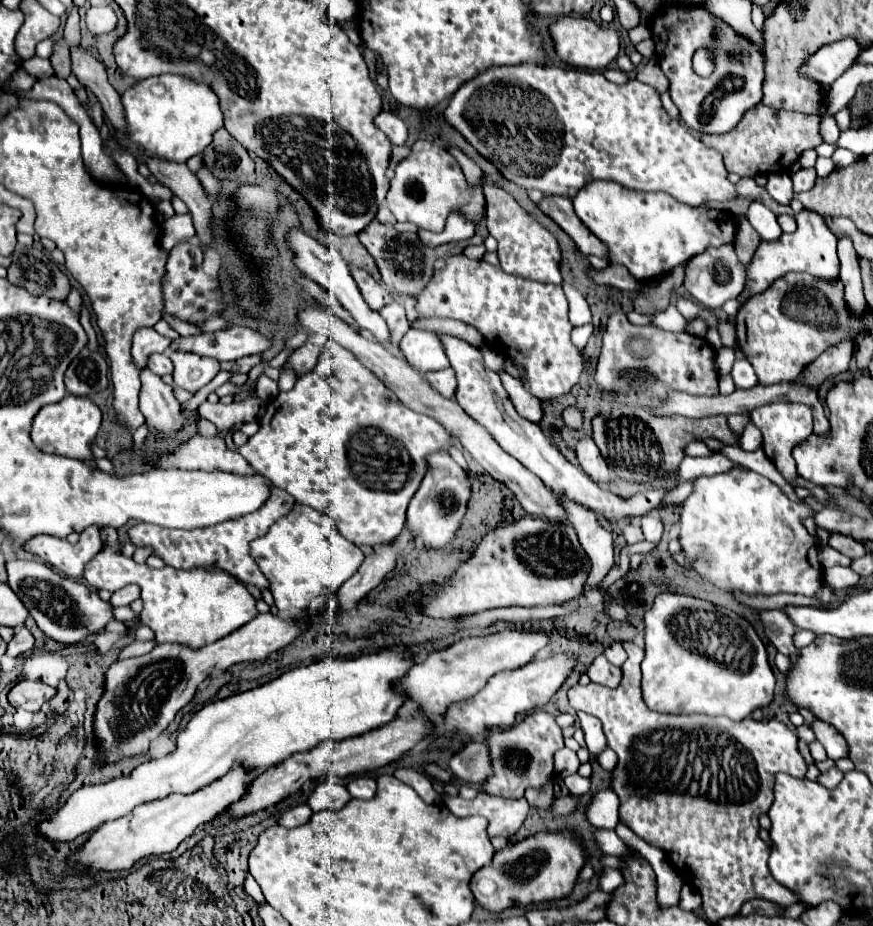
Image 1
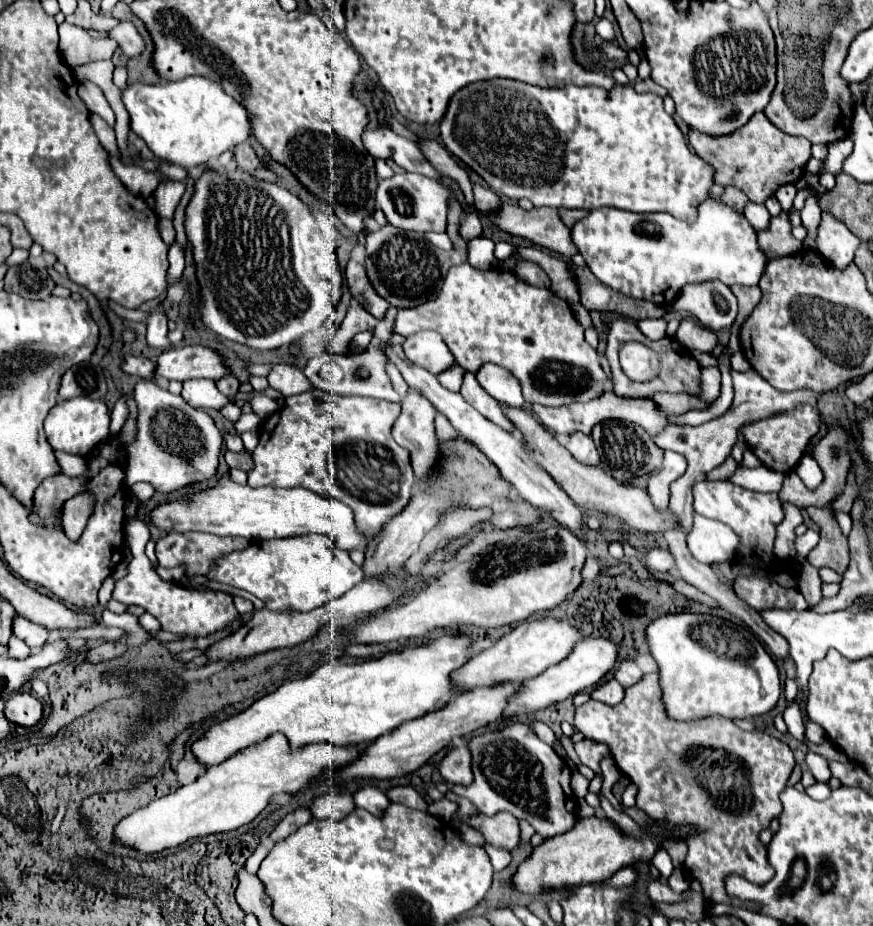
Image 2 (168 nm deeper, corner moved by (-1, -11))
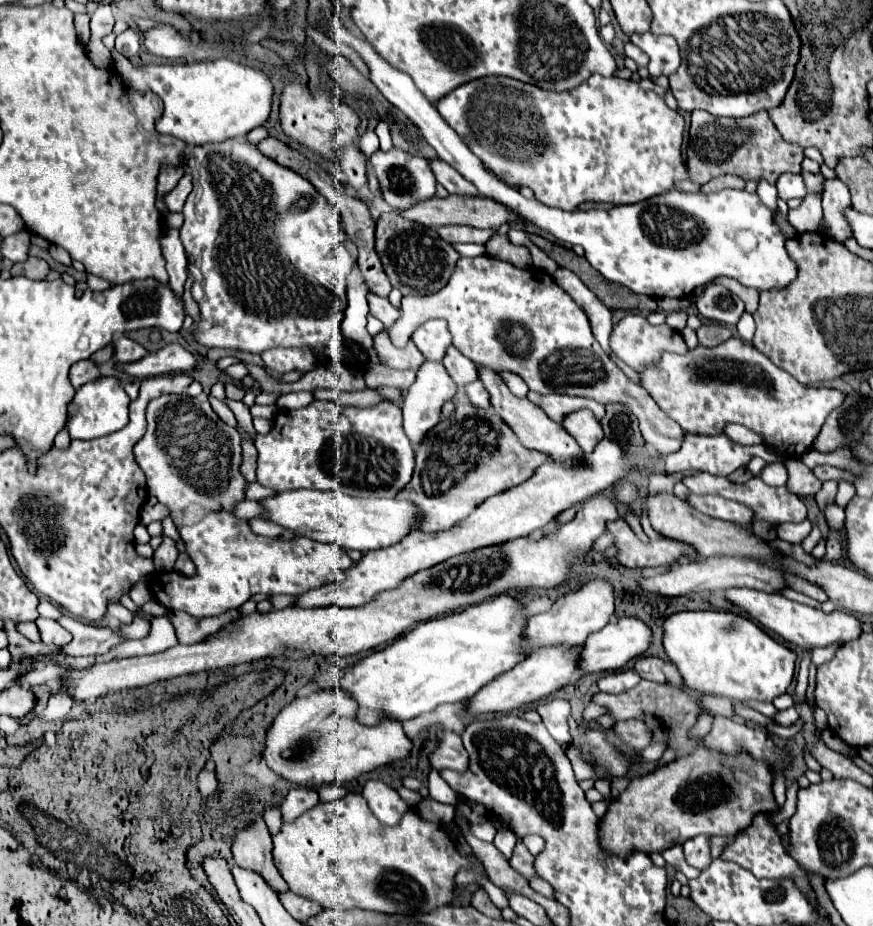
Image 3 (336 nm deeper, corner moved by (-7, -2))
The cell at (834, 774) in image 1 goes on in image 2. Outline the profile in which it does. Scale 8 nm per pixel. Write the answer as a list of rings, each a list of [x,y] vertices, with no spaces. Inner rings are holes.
[[[816,782],[814,786],[806,788],[806,792],[808,792],[812,798],[816,798],[816,800],[824,800],[824,798],[830,796],[830,786],[828,786],[828,784],[820,784],[820,782]]]

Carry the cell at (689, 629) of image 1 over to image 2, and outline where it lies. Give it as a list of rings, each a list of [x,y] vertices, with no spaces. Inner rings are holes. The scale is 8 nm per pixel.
[[[668,614],[654,620],[646,634],[660,666],[666,712],[674,720],[712,714],[730,720],[750,718],[776,706],[782,692],[778,666],[748,626],[712,614]]]

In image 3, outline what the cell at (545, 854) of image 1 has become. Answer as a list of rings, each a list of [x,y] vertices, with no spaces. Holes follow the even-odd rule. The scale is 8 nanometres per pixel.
[[[700,747],[684,759],[632,779],[632,783],[608,803],[606,815],[600,819],[600,847],[624,859],[624,855],[632,851],[662,853],[696,835],[734,837],[740,829],[748,827],[760,811],[778,811],[772,795],[770,769],[748,755],[734,759]]]

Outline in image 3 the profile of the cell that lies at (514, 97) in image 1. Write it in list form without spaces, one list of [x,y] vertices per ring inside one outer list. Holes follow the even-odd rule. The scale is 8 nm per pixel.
[[[592,75],[588,81],[580,83],[578,87],[570,89],[570,91],[546,91],[540,89],[536,85],[530,83],[520,83],[518,79],[512,77],[482,77],[482,79],[474,79],[470,83],[464,83],[462,87],[454,89],[450,95],[442,97],[436,103],[438,113],[444,117],[444,121],[460,135],[460,139],[464,139],[464,143],[468,145],[468,149],[486,165],[486,169],[490,169],[498,179],[502,179],[504,183],[512,185],[512,187],[530,187],[534,191],[534,197],[540,199],[540,203],[546,203],[548,207],[558,207],[558,209],[566,209],[566,211],[574,211],[580,203],[584,201],[602,201],[602,203],[640,203],[644,199],[662,195],[666,191],[674,191],[678,183],[688,181],[688,167],[686,161],[682,159],[682,139],[684,139],[684,117],[670,109],[664,103],[664,97],[654,93],[654,91],[644,91],[636,81],[632,79],[620,79],[620,77],[602,77],[602,75]]]

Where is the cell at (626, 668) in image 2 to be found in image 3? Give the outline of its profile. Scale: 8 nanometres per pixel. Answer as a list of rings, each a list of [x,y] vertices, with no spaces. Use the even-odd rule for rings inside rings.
[[[638,657],[636,663],[634,663],[634,669],[642,679],[656,681],[656,683],[666,681],[666,677],[664,677],[664,661],[658,659],[658,657]]]

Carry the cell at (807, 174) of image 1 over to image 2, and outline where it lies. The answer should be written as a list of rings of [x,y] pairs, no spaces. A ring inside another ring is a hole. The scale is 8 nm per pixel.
[[[786,184],[786,186],[780,186],[778,190],[776,190],[776,200],[780,202],[780,206],[782,206],[782,210],[784,212],[788,212],[790,208],[792,208],[792,200],[794,200],[794,196],[796,196],[796,188],[794,188],[794,184]]]

